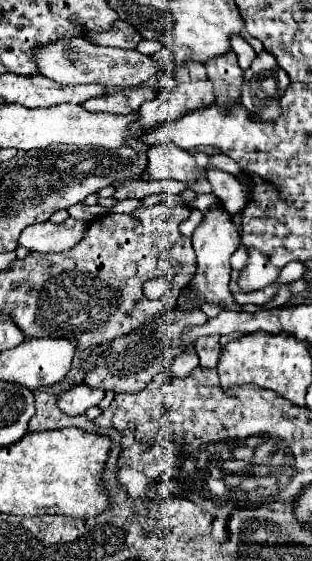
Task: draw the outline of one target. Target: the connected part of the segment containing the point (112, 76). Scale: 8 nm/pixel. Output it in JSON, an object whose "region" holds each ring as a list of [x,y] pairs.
{"region":[[[80,37],[62,39],[60,43],[40,47],[36,53],[36,61],[40,73],[56,83],[64,85],[82,85],[82,83],[100,83],[104,87],[136,87],[146,83],[152,75],[156,75],[162,65],[156,63],[150,55],[142,55],[136,49],[116,49],[116,47],[98,47]]]}

